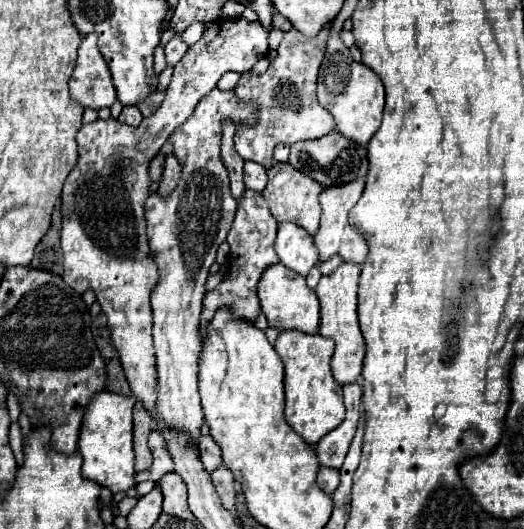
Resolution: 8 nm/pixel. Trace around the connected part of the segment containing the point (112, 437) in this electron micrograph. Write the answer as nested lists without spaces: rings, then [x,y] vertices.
[[[101,392],[93,396],[85,410],[79,452],[83,456],[81,474],[99,486],[109,488],[113,494],[135,488],[135,454],[133,454],[133,398],[119,396],[113,392]]]

